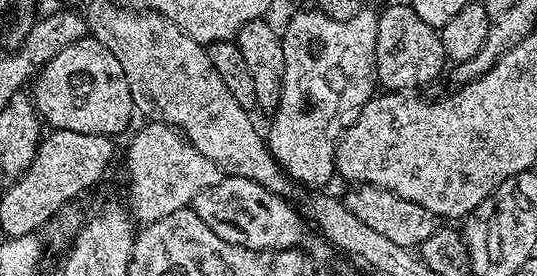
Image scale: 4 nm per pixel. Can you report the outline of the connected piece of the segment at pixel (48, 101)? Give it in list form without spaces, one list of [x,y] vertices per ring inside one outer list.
[[[85,37],[66,45],[40,68],[31,84],[30,98],[37,116],[57,131],[117,137],[128,127],[124,116],[126,88],[123,82],[112,83],[112,71],[114,75],[112,55],[97,39]]]

